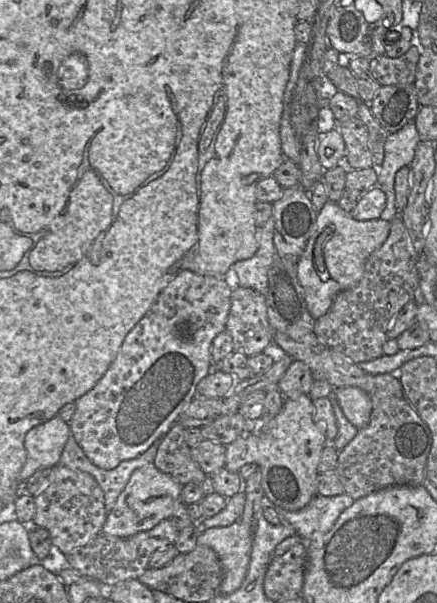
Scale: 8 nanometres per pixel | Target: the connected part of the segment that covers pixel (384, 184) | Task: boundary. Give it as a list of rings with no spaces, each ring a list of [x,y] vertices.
[[[415,120],[390,134],[385,142],[384,161],[378,170],[378,184],[386,194],[387,203],[380,219],[391,222],[400,215],[396,204],[395,175],[404,166],[410,166],[420,142]]]

